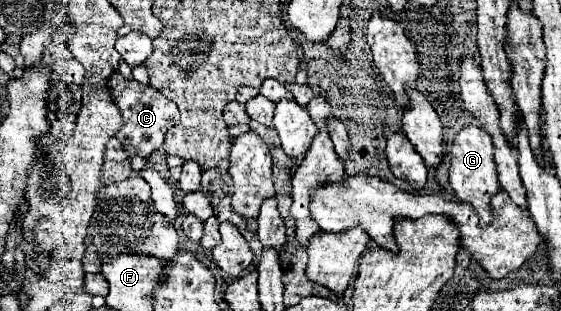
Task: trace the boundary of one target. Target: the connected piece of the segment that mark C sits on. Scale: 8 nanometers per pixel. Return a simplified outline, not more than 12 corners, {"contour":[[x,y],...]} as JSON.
{"contour":[[109,77],[133,157],[161,149],[179,109],[151,85]]}

